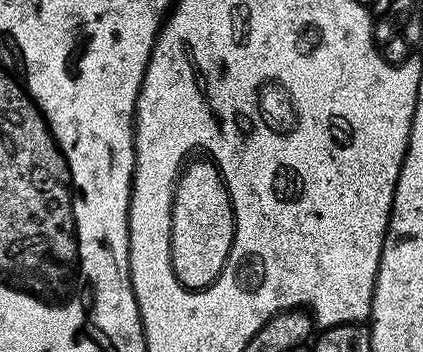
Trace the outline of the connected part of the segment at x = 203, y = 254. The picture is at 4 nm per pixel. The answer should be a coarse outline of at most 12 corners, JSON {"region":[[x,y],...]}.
{"region":[[180,156],[167,198],[168,272],[218,282],[237,195],[220,159]]}

